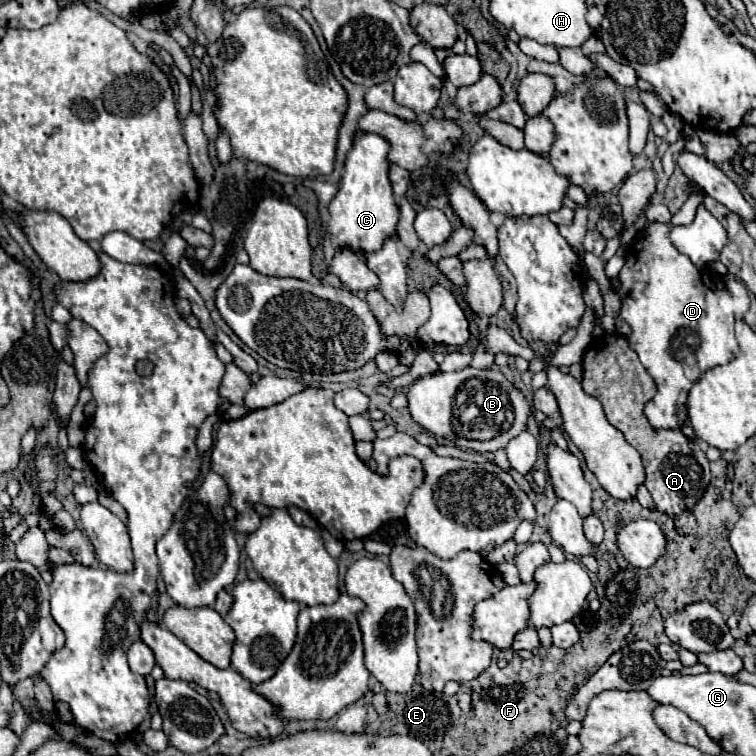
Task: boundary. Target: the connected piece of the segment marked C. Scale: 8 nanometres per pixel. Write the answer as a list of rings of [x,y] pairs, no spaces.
[[[357,132],[351,152],[345,160],[345,174],[339,184],[339,192],[329,204],[329,232],[335,248],[351,248],[355,252],[379,250],[381,242],[395,234],[399,220],[399,208],[393,198],[389,180],[389,142],[373,132]]]

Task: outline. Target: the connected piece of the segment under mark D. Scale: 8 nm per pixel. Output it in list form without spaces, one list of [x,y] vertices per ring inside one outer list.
[[[647,224],[643,238],[639,238],[627,248],[627,264],[617,276],[617,288],[623,296],[621,320],[625,320],[633,330],[633,334],[627,338],[629,346],[637,352],[643,368],[657,384],[657,394],[645,404],[645,416],[655,430],[683,428],[687,420],[687,396],[693,386],[693,380],[687,378],[685,368],[699,368],[699,374],[705,374],[715,366],[731,362],[739,352],[739,344],[733,334],[735,317],[744,316],[749,310],[749,292],[745,284],[731,274],[719,276],[717,280],[709,270],[697,268],[685,254],[681,254],[671,244],[669,230],[669,224]]]

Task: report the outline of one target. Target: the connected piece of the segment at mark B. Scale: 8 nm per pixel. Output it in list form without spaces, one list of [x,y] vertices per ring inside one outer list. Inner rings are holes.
[[[471,366],[457,372],[419,378],[409,386],[407,398],[409,414],[423,430],[479,454],[505,448],[511,438],[525,430],[527,416],[531,414],[525,396],[499,370],[477,370]],[[459,398],[469,398],[469,406]],[[487,426],[495,430],[493,438],[483,434]]]

